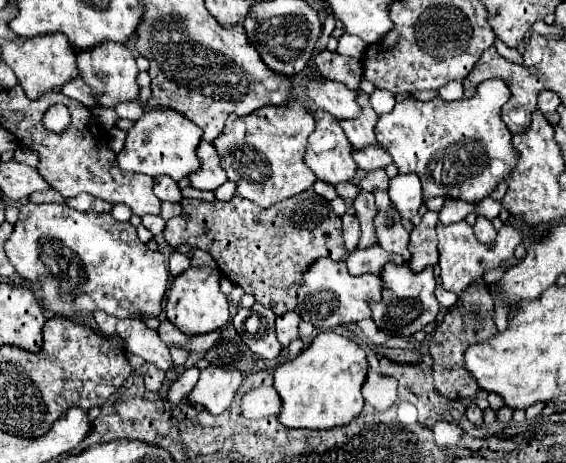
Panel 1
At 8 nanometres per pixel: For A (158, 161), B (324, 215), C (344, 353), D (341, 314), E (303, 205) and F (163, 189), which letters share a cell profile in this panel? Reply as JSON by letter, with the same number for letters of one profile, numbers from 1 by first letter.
{"A":1,"B":2,"C":3,"D":4,"E":2,"F":5}

